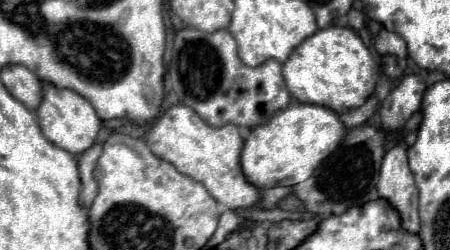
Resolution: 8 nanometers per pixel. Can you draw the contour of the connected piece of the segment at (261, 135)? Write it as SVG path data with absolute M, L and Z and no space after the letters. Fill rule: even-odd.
M308 103L290 105L276 113L266 125L256 127L244 141L242 171L246 179L260 189L298 185L300 181L306 181L314 169L336 151L336 145L344 141L344 133L348 133L348 127L340 121L336 111Z

